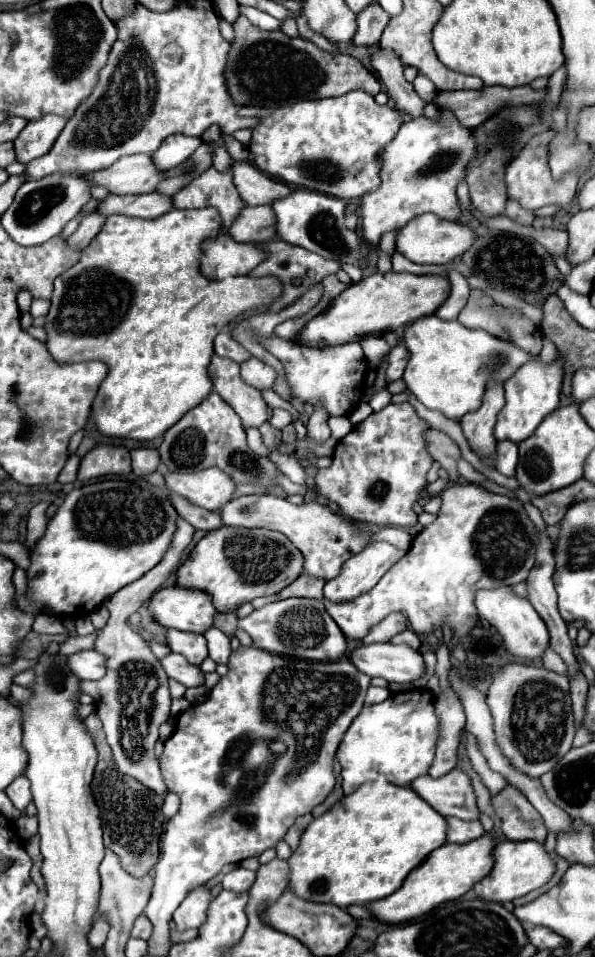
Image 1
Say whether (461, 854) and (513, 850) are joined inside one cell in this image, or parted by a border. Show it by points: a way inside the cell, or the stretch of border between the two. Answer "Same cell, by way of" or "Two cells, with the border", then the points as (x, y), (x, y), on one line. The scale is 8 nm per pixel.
Two cells, with the border (471, 893), (473, 887), (479, 881), (482, 881), (493, 869), (495, 864), (494, 850), (498, 843)

